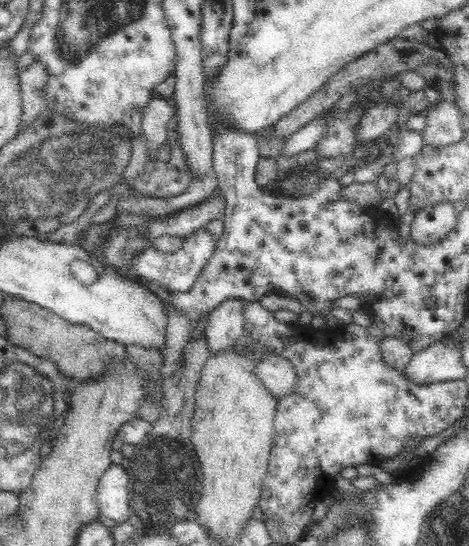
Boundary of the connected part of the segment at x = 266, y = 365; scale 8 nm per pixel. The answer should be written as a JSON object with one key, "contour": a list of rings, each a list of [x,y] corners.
{"contour":[[[280,354],[262,356],[257,364],[257,375],[277,399],[291,394],[297,387],[297,369]]]}

